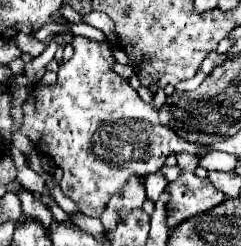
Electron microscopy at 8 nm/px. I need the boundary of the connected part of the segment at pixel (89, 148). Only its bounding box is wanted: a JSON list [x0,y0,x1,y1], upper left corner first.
[20,36,202,218]

